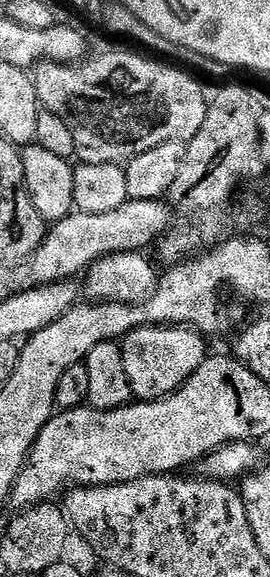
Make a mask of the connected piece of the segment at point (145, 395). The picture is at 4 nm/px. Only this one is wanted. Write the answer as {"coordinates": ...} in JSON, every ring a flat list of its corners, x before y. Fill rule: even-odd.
{"coordinates":[[188,325,140,326,124,336,125,342,120,343,123,368,133,389,133,398,143,402,173,394,193,375,199,364,203,364,207,356,206,339]]}

